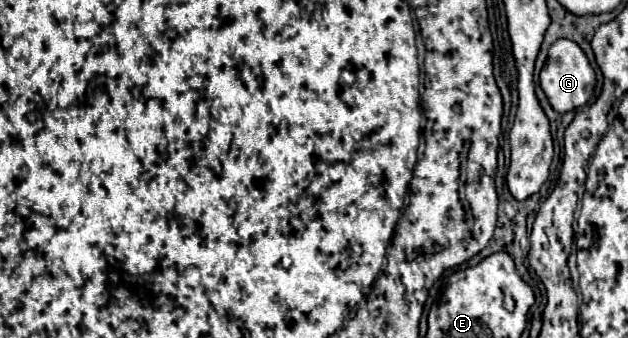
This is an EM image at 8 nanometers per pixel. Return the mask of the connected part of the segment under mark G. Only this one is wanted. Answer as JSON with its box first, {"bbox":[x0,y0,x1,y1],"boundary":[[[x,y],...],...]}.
{"bbox":[539,39,597,113],"boundary":[[[561,39],[561,41],[555,41],[551,45],[549,57],[547,57],[545,69],[541,69],[539,81],[541,81],[541,87],[543,87],[543,91],[545,91],[551,107],[557,113],[567,113],[571,109],[583,107],[593,97],[595,81],[597,79],[595,79],[595,71],[591,67],[587,55],[583,53],[583,49],[575,41]]]}

